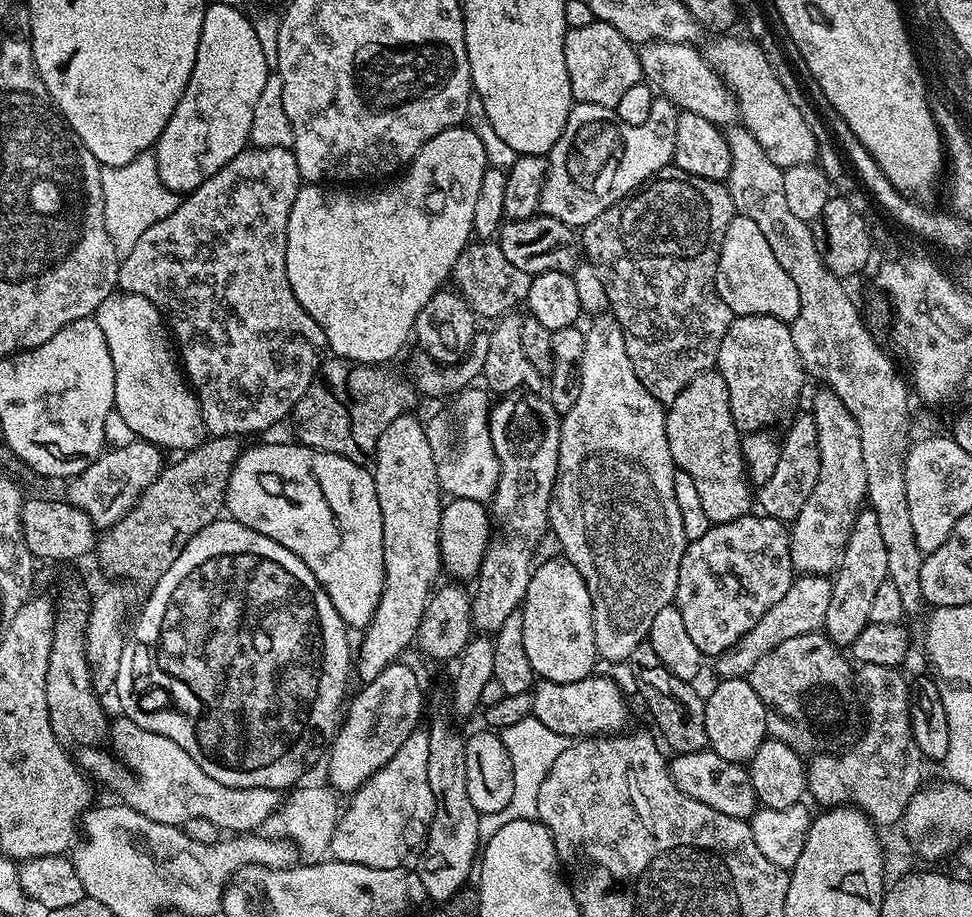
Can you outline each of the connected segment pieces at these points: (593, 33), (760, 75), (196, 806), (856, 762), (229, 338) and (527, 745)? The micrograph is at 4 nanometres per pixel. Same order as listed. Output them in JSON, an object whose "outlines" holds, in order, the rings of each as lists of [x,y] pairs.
{"outlines":[[[[595,18],[590,26],[569,28],[564,33],[566,72],[570,74],[572,99],[576,104],[593,104],[615,109],[616,104],[630,90],[630,86],[641,83],[644,71],[640,65],[637,45],[631,44],[614,26]]],[[[724,34],[706,48],[706,55],[712,69],[720,76],[723,76],[725,84],[732,89],[736,97],[736,110],[743,127],[748,129],[748,133],[766,150],[770,162],[774,162],[781,170],[796,167],[799,164],[811,164],[817,159],[816,136],[812,128],[808,125],[808,120],[804,117],[804,108],[796,105],[797,101],[788,93],[786,86],[776,76],[774,66],[766,58],[766,54],[761,50],[760,45],[751,39],[735,40],[732,34]]],[[[123,714],[117,715],[117,717],[117,720],[113,719],[110,724],[110,742],[112,740],[112,748],[120,755],[121,762],[133,773],[119,768],[106,753],[96,752],[100,750],[95,747],[85,747],[80,752],[80,758],[78,756],[78,764],[85,773],[97,772],[110,787],[116,788],[117,794],[120,795],[117,797],[134,810],[138,810],[138,814],[146,814],[146,818],[150,818],[154,822],[177,826],[183,826],[186,822],[190,822],[190,818],[207,818],[210,822],[214,822],[214,826],[220,828],[221,833],[252,834],[263,829],[266,817],[280,809],[282,796],[277,789],[226,786],[222,782],[210,778],[210,774],[206,774],[206,770],[202,770],[202,766],[198,766],[198,762],[194,762],[194,758],[190,758],[190,754],[186,754],[186,750],[182,750],[182,746],[178,746],[178,742],[170,742],[170,738],[162,738],[162,734],[154,734],[150,730],[138,726],[138,722],[129,720]]],[[[870,663],[863,664],[857,669],[854,682],[859,701],[866,713],[864,727],[856,740],[846,749],[836,753],[819,753],[806,766],[808,792],[820,804],[819,807],[855,807],[866,813],[874,824],[882,828],[894,823],[897,825],[903,819],[910,798],[922,786],[922,770],[926,767],[926,762],[917,742],[914,741],[913,730],[910,729],[909,681],[904,678],[902,672],[898,668]]],[[[249,146],[234,158],[230,158],[230,162],[226,162],[226,166],[218,170],[218,174],[206,178],[202,186],[187,193],[174,210],[174,214],[166,214],[162,222],[154,222],[154,226],[150,226],[150,230],[146,230],[146,234],[138,238],[134,250],[130,250],[130,254],[121,259],[118,274],[119,291],[138,294],[154,302],[156,309],[164,316],[174,337],[175,347],[178,349],[178,360],[182,365],[182,371],[200,404],[204,430],[209,437],[245,438],[244,436],[250,435],[251,432],[264,432],[267,428],[274,427],[279,420],[284,420],[287,416],[289,419],[293,415],[296,403],[302,398],[302,394],[306,394],[310,382],[326,359],[328,348],[326,334],[322,326],[318,326],[318,322],[314,322],[314,318],[310,318],[310,314],[302,310],[302,302],[294,298],[294,290],[290,290],[290,278],[286,278],[286,226],[290,222],[290,206],[294,206],[294,198],[300,187],[302,181],[298,162],[291,148]]],[[[530,715],[517,725],[501,729],[500,737],[510,754],[514,766],[514,793],[510,802],[500,811],[494,814],[482,814],[480,817],[481,829],[488,834],[497,832],[509,822],[533,820],[537,814],[539,789],[545,781],[546,775],[550,772],[554,761],[559,755],[568,749],[571,744],[571,737],[557,734],[549,730],[536,716]]]]}

